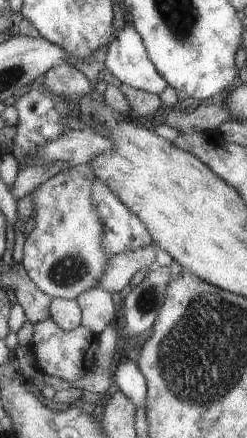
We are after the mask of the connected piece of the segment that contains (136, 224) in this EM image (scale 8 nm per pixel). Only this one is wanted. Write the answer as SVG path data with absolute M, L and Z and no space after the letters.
M96 178L93 199L105 226L102 244L110 256L154 243L143 222L117 199L106 183Z

